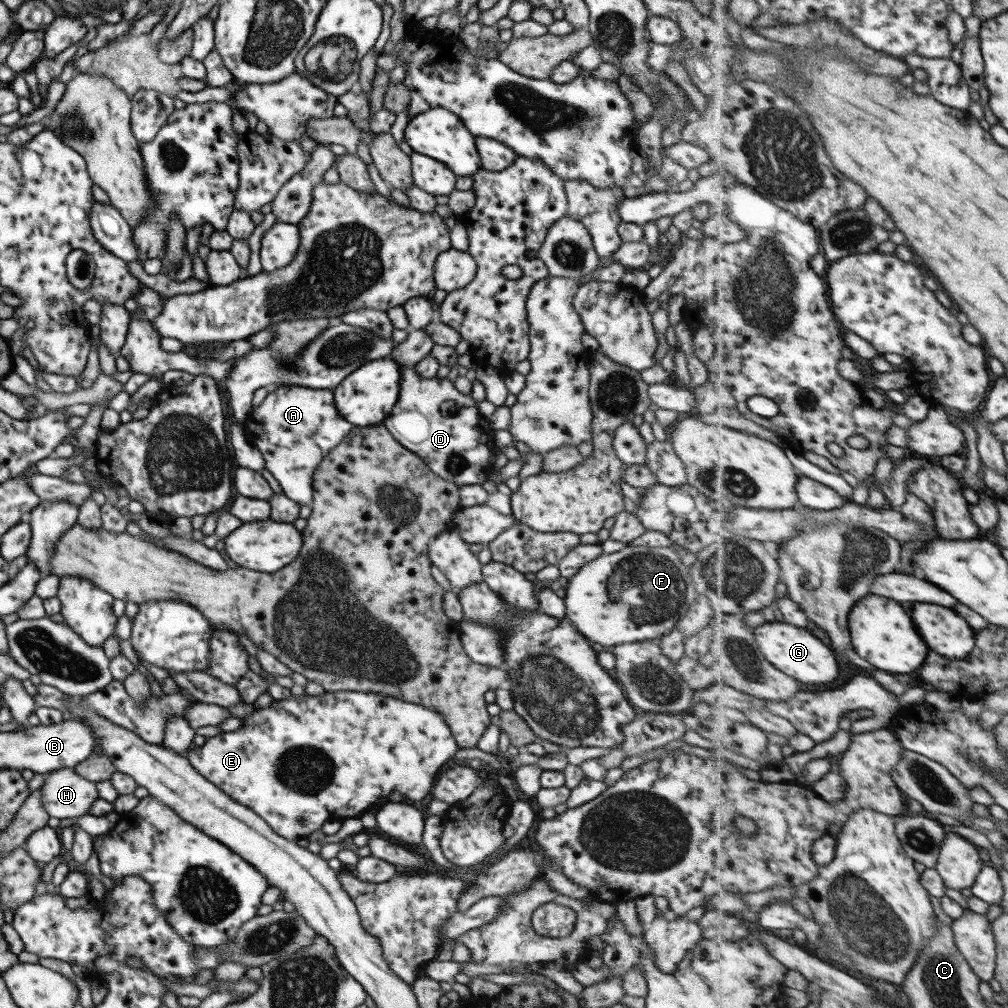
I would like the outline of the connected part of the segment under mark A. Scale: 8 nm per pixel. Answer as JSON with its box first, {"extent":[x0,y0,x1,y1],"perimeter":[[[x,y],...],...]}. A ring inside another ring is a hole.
{"extent":[242,384,353,506],"perimeter":[[[290,384],[269,389],[263,402],[252,410],[242,426],[262,454],[265,468],[282,486],[284,494],[304,506],[314,502],[314,469],[353,427],[348,420],[339,416],[333,389]]]}

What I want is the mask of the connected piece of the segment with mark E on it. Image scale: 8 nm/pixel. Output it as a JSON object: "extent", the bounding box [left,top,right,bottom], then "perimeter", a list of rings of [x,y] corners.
{"extent":[188,691,459,841],"perimeter":[[[359,691],[327,692],[322,696],[291,696],[283,700],[273,700],[266,708],[255,708],[254,711],[241,718],[244,723],[240,729],[231,732],[221,732],[216,736],[208,737],[207,742],[200,747],[195,746],[188,752],[189,764],[196,769],[206,780],[223,790],[232,800],[251,808],[260,818],[263,818],[272,827],[276,834],[293,841],[296,838],[308,837],[312,832],[320,830],[328,821],[343,821],[347,818],[360,818],[365,812],[373,808],[378,798],[388,797],[392,792],[402,794],[407,802],[414,802],[426,798],[431,792],[440,768],[447,760],[456,755],[459,750],[450,727],[444,721],[442,713],[434,711],[424,705],[412,704],[408,701],[398,700],[392,696],[384,697],[378,693]]]}

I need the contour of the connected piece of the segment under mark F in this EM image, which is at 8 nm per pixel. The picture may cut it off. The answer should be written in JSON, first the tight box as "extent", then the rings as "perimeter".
{"extent":[564,544,697,649],"perimeter":[[[629,544],[622,550],[612,554],[602,554],[598,558],[586,563],[580,570],[569,579],[564,596],[565,619],[569,621],[573,627],[578,628],[580,635],[586,636],[590,640],[590,644],[598,643],[604,649],[616,647],[620,644],[644,643],[645,641],[658,641],[665,634],[670,633],[677,627],[678,622],[684,618],[685,613],[689,610],[689,606],[695,601],[697,592],[690,576],[689,566],[680,561],[680,557],[671,547],[666,548],[650,548],[650,546],[630,546]]]}

